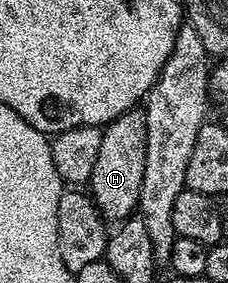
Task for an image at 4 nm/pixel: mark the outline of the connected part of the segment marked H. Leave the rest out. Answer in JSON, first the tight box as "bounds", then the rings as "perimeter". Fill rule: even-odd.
{"bounds":[89,107,147,222],"perimeter":[[[142,107],[130,108],[102,129],[100,150],[89,179],[89,195],[108,221],[122,222],[138,209],[141,178],[145,178],[147,113]]]}

